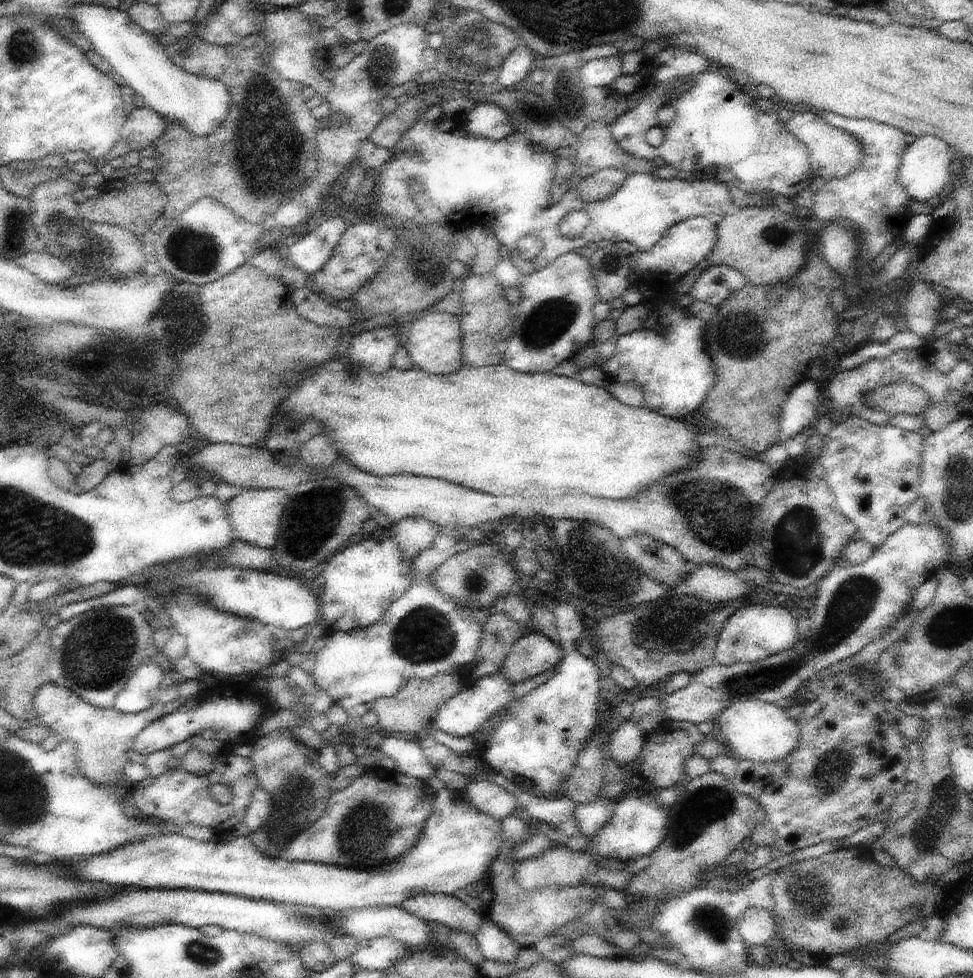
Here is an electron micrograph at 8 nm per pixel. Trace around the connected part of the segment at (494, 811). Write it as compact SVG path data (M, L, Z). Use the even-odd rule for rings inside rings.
M487 780L470 781L470 784L464 788L464 793L478 810L500 820L500 822L504 818L512 816L519 808L522 809L518 798L512 792Z

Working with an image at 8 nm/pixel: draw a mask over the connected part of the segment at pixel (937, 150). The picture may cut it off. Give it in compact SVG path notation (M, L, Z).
M934 135L910 138L908 148L900 163L898 174L900 184L908 190L913 200L924 202L953 186L956 181L954 180L956 175L952 174L955 173L952 169L956 164L954 159L954 150L942 138Z

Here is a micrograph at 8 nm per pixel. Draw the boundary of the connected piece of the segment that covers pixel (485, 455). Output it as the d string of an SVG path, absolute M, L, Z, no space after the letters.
M335 355L330 362L324 362L322 366L312 366L312 368L306 368L306 372L304 374L300 374L300 378L296 380L292 384L292 390L288 390L290 394L282 400L284 402L284 412L288 414L300 414L300 420L313 419L315 421L321 422L327 431L326 433L322 433L322 436L326 436L330 442L332 442L332 446L336 448L342 458L346 458L350 464L353 464L358 468L358 470L363 470L364 472L369 472L370 474L375 474L376 476L394 476L395 474L412 474L412 476L421 476L421 477L434 477L440 480L450 481L466 488L470 488L472 490L478 490L480 492L485 492L486 494L494 494L494 496L504 496L504 497L526 497L528 498L528 502L536 502L536 506L544 506L544 502L550 502L552 498L561 498L568 493L578 493L578 494L590 494L590 496L602 497L602 498L610 498L610 499L624 499L628 500L628 498L636 498L640 492L644 488L648 488L648 486L654 484L654 482L660 482L660 480L664 480L666 476L670 476L670 474L676 474L676 472L680 472L680 470L686 470L686 468L692 468L692 466L696 466L698 464L698 456L700 452L700 448L698 447L698 442L696 442L696 438L698 438L699 433L696 431L696 428L692 428L692 426L686 425L686 422L680 422L680 420L668 418L667 416L658 414L655 410L652 410L648 405L640 407L633 407L620 402L617 398L614 398L612 394L610 394L605 387L598 387L597 385L589 385L584 382L578 381L574 377L570 376L558 376L552 371L548 371L545 373L524 373L520 371L512 370L506 363L500 363L497 365L484 365L481 367L474 366L466 366L463 364L456 372L452 374L432 374L426 372L426 370L422 370L420 368L410 368L410 370L398 370L394 364L390 366L390 370L386 370L384 374L372 374L372 372L368 372L368 370L364 368L360 368L356 374L354 374L354 368L352 368L352 364L348 362L347 356L339 356Z

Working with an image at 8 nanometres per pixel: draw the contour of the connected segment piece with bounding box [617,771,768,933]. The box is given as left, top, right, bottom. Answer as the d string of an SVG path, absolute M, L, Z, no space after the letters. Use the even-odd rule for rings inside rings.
M716 771L690 780L684 792L668 808L670 826L666 838L649 854L648 864L633 875L625 888L634 902L628 910L617 912L622 929L636 933L636 930L650 927L658 906L664 904L668 894L686 894L696 886L706 885L706 872L725 864L726 858L744 840L751 838L756 826L768 822L766 812L756 798L738 792L732 781Z

